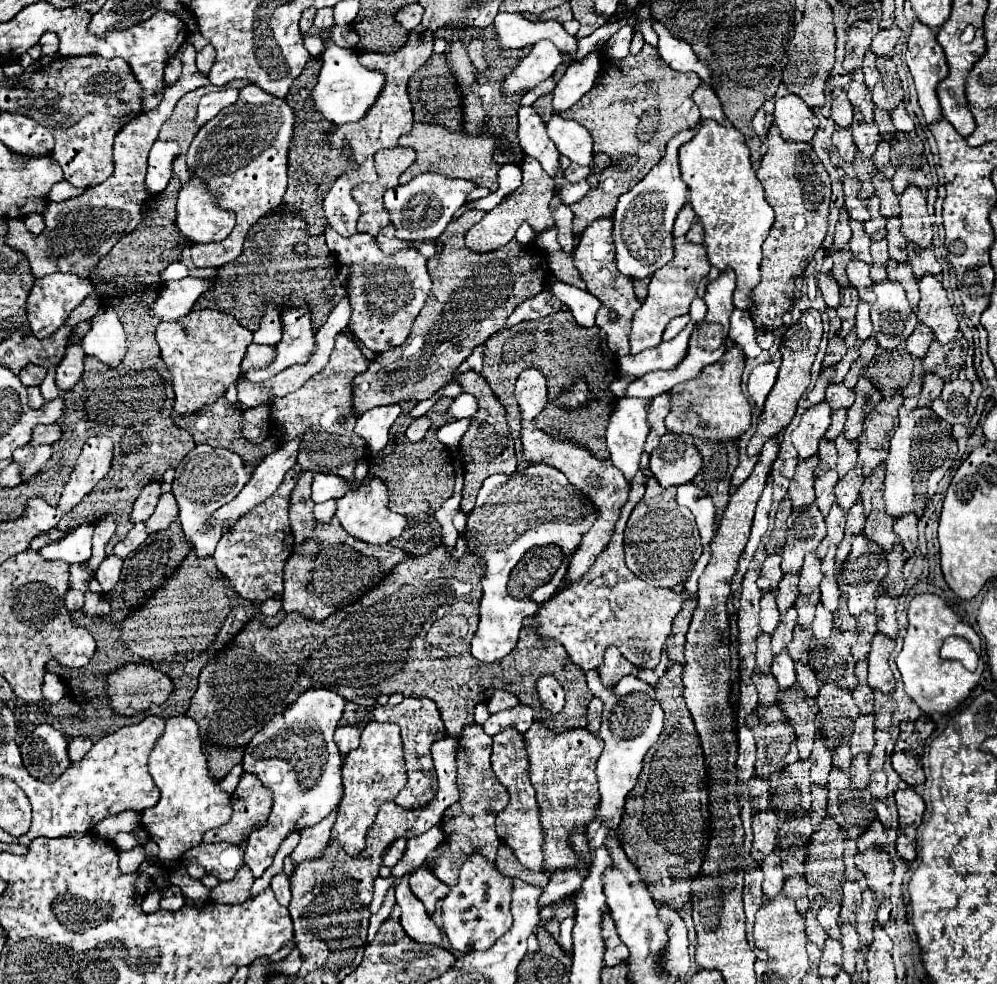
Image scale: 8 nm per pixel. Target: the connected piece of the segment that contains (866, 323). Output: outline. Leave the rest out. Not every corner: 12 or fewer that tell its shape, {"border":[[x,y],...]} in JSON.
{"border":[[865,302],[857,306],[855,334],[867,340],[873,332],[869,320],[869,306]]}

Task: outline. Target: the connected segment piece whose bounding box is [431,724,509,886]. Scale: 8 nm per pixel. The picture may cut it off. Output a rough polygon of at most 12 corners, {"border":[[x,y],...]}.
{"border":[[467,726],[461,798],[441,820],[451,842],[431,864],[447,886],[475,852],[497,858],[495,816],[509,794],[489,764],[491,736]]}

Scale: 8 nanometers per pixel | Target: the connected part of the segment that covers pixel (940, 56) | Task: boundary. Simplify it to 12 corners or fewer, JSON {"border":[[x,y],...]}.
{"border":[[919,20],[905,60],[927,124],[939,120],[935,88],[949,74],[935,32]]}

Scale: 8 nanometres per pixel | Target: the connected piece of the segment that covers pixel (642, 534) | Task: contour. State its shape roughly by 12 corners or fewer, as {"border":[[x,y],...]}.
{"border":[[649,476],[625,528],[627,568],[689,578],[703,546],[675,488]]}

